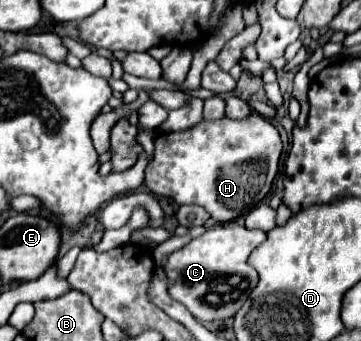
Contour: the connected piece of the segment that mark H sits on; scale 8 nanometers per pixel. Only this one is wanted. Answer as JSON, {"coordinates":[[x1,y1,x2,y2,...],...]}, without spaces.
{"coordinates":[[251,113,245,119,221,117,215,121,201,121,195,127,171,133,159,133,155,137,155,155,145,169,145,185,157,197,169,199,177,205,201,205,215,221,229,223,241,215,251,213,271,191,281,157,281,137,271,121,259,113]]}

